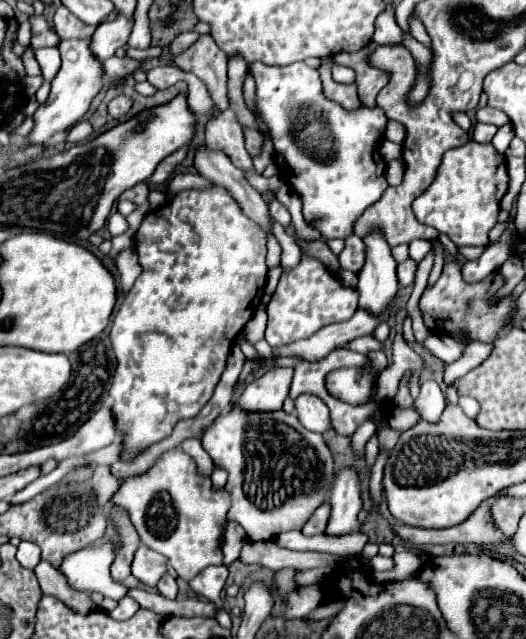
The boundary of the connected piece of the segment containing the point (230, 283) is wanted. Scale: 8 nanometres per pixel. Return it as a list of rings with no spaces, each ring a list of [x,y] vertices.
[[[217,185],[205,191],[181,191],[165,207],[151,211],[143,219],[141,229],[135,233],[143,273],[127,293],[109,335],[117,357],[109,407],[122,438],[123,461],[133,461],[139,453],[169,437],[177,421],[195,417],[213,395],[235,337],[261,301],[267,281],[265,243],[261,227],[245,217],[233,197]]]

